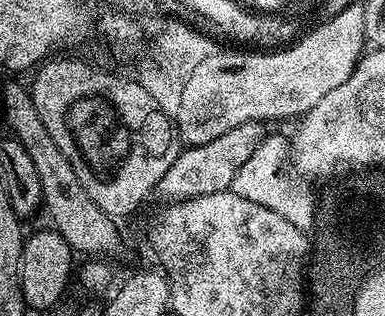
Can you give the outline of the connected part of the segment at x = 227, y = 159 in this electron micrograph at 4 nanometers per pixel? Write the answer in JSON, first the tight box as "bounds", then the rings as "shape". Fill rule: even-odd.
{"bounds":[158,121,265,201],"shape":[[[253,121],[227,130],[214,141],[192,147],[185,146],[174,165],[166,169],[158,188],[158,195],[161,195],[164,201],[179,201],[206,197],[206,193],[222,193],[229,190],[238,169],[242,169],[242,165],[254,153],[254,149],[258,149],[260,140],[265,138],[264,127],[263,122]]]}

